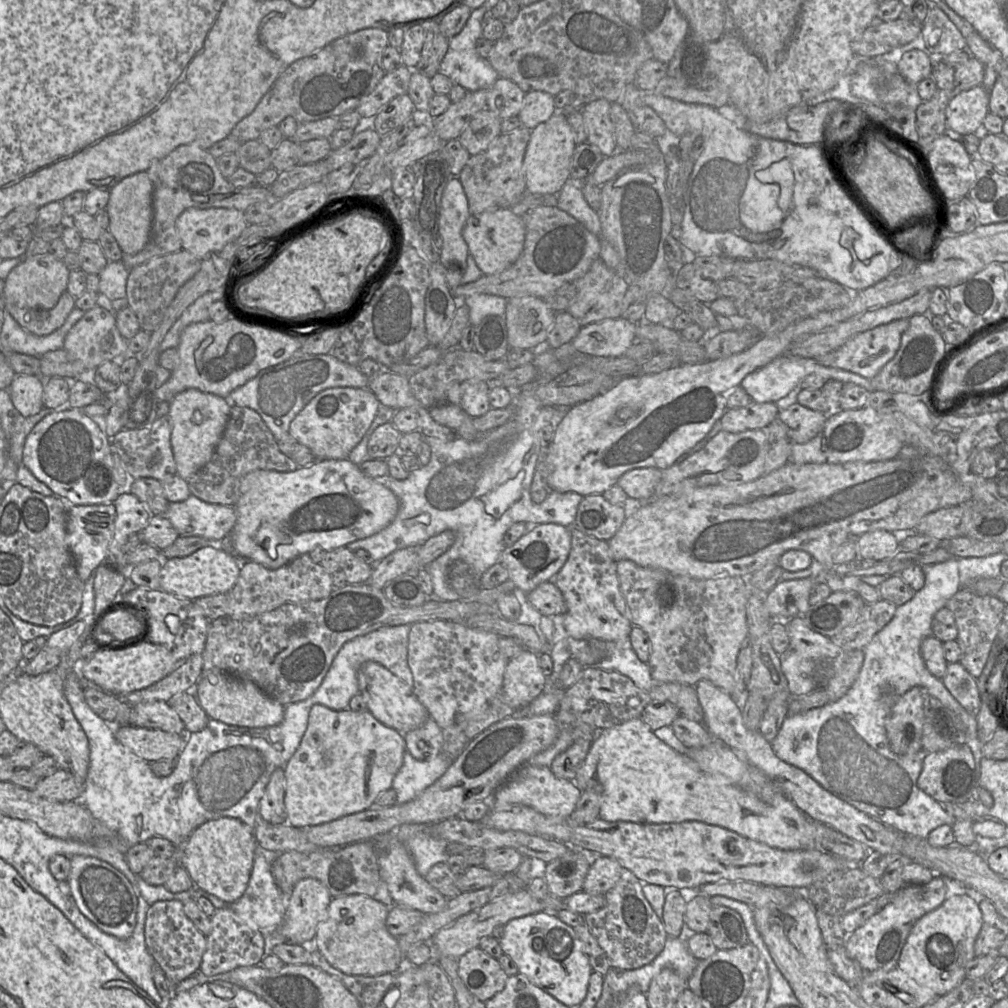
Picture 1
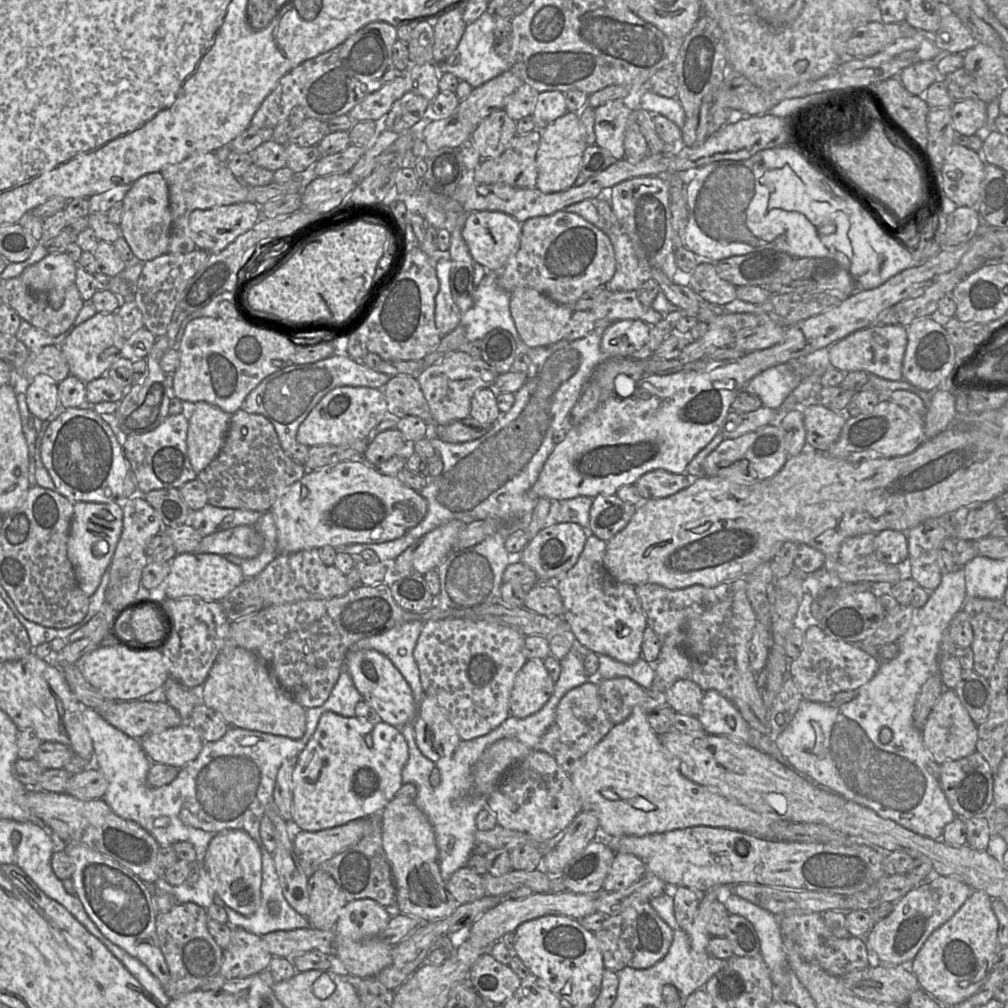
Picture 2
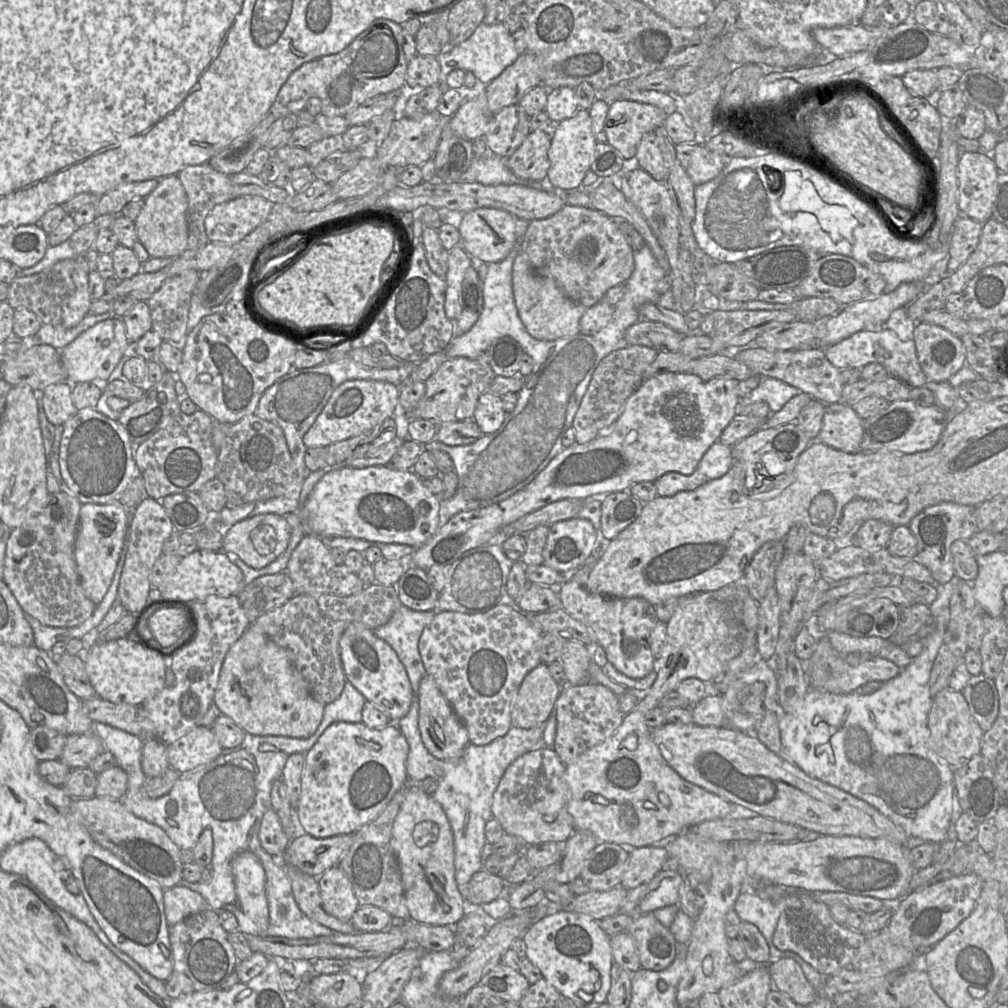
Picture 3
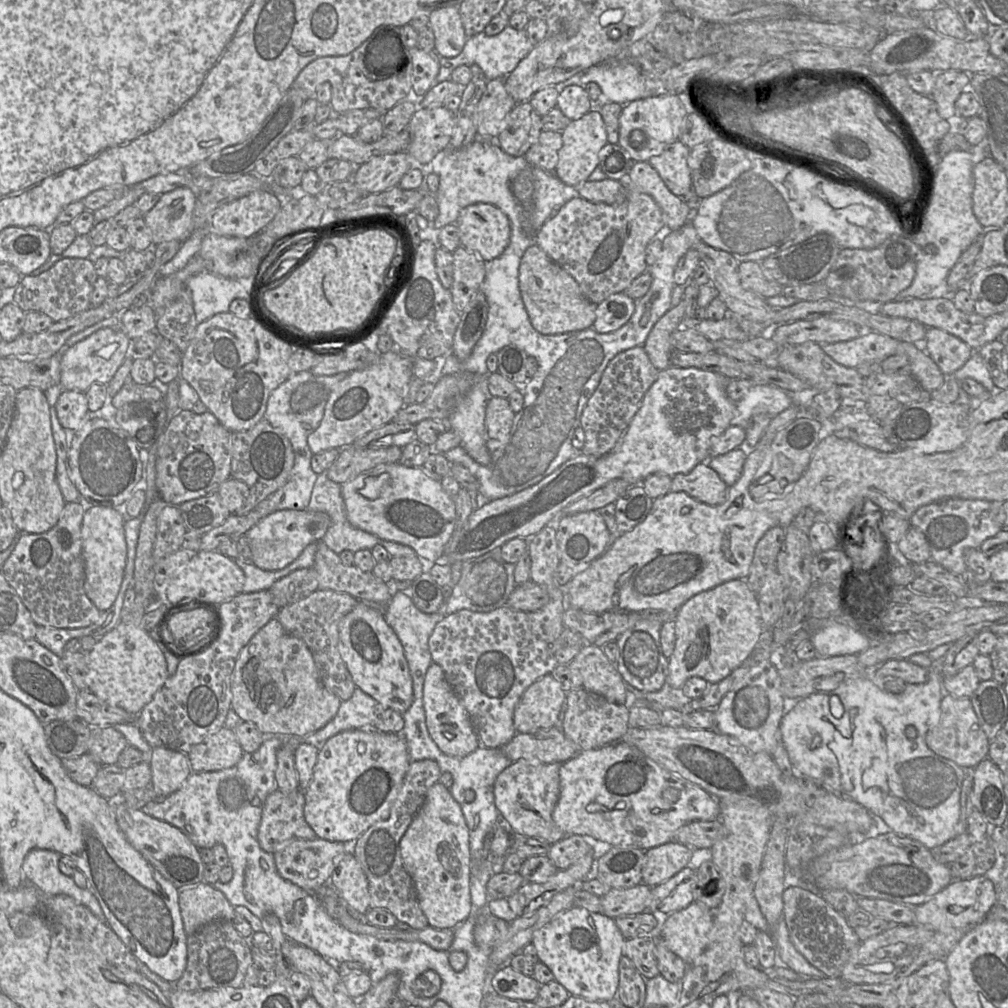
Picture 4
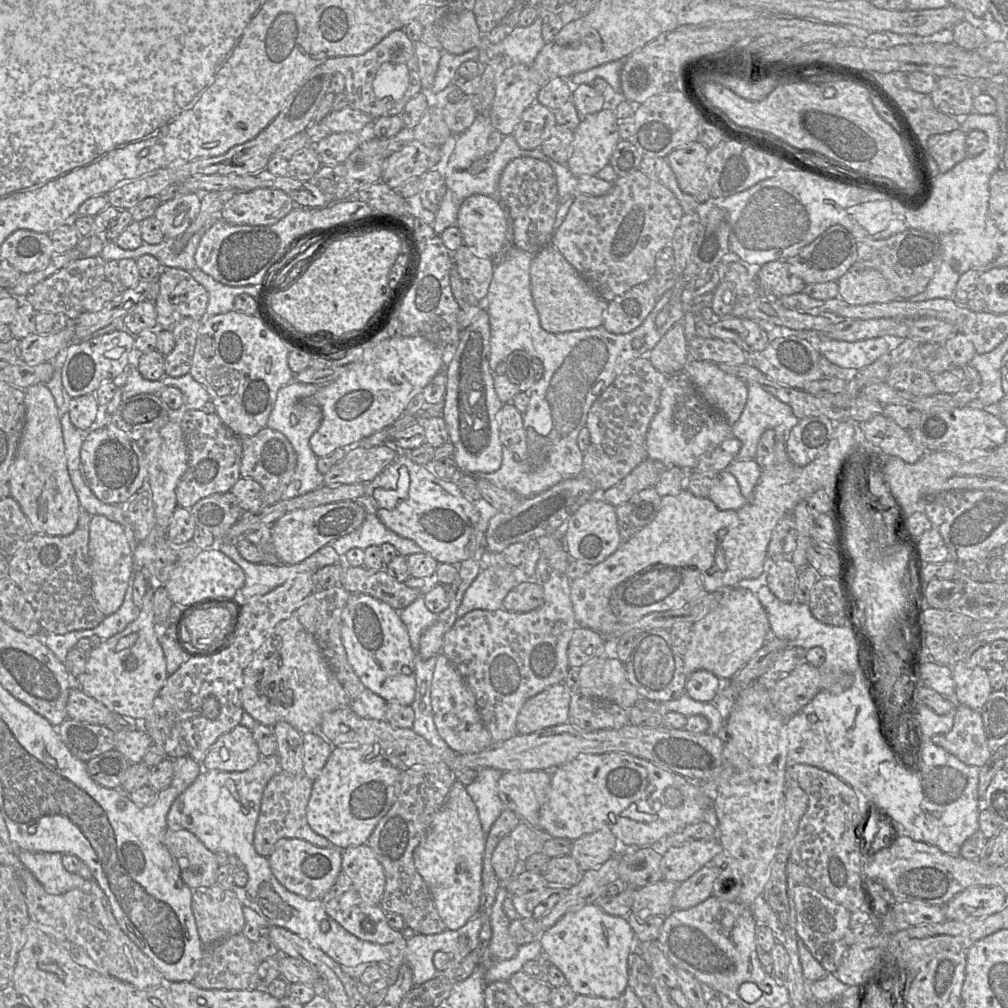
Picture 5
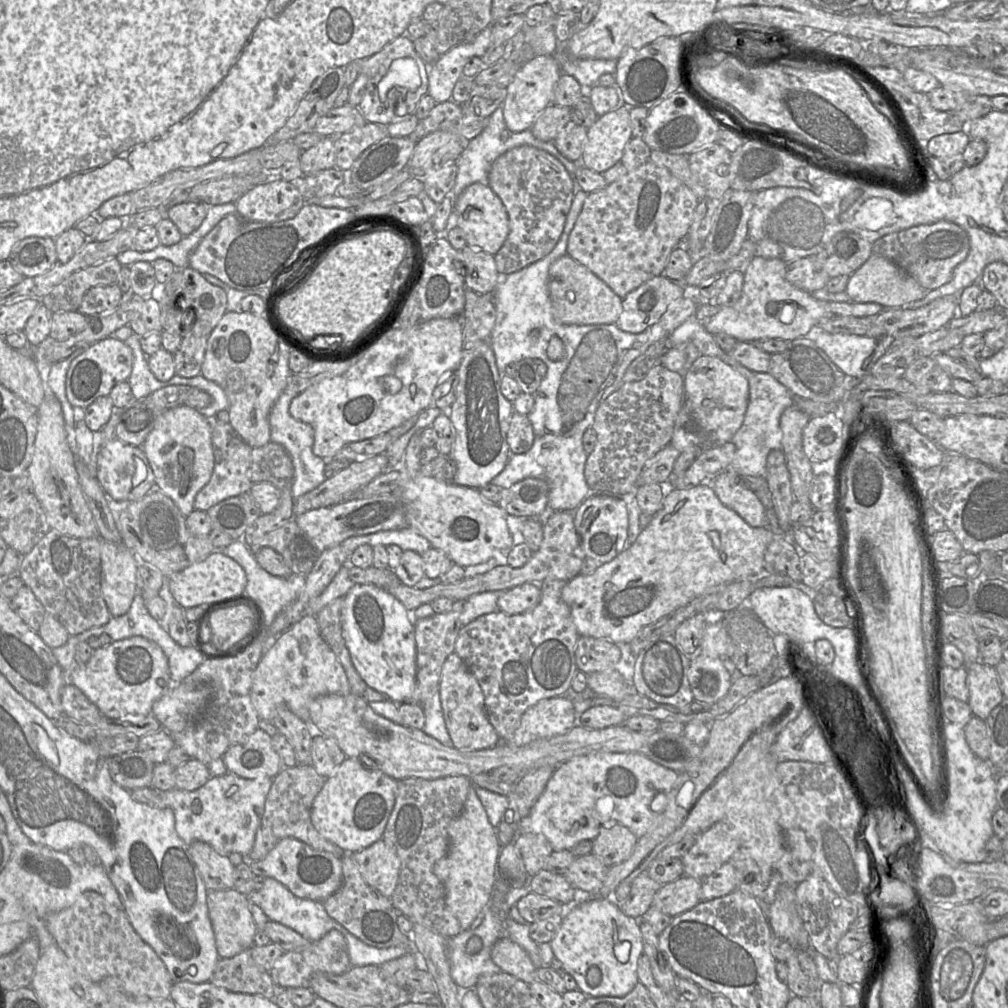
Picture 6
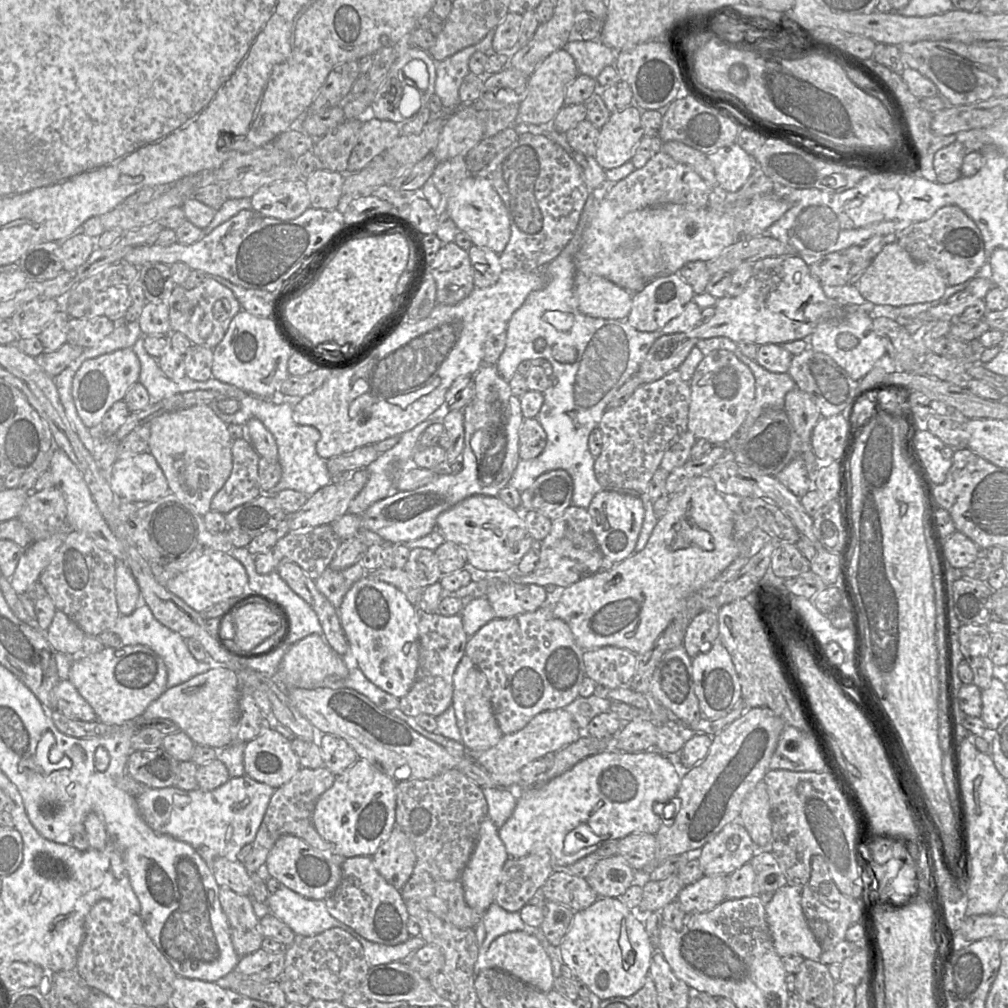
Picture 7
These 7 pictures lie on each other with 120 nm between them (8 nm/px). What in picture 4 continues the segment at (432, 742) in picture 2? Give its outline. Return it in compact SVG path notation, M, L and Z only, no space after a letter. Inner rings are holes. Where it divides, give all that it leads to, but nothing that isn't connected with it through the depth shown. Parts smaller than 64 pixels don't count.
M434 662L425 675L423 706L430 737L443 753L453 757L464 757L481 746L464 706L446 680L443 669Z

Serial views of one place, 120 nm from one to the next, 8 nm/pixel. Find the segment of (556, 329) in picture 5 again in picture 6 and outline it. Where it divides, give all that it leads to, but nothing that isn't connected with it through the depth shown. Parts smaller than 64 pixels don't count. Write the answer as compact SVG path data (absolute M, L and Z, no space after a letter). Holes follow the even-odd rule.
M568 255L549 268L548 290L554 319L565 325L615 324L622 312L622 298L585 266Z

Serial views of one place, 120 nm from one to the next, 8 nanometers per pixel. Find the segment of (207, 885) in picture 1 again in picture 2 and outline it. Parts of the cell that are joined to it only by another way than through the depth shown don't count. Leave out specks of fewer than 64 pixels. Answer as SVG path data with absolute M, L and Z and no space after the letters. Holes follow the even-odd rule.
M224 830L210 841L205 866L218 898L236 912L250 916L261 903L262 855L257 843L243 830Z

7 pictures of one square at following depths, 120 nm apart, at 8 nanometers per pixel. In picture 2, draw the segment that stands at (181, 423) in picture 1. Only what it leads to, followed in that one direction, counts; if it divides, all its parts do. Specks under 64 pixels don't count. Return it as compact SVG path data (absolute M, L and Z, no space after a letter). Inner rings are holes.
M204 401L187 410L187 452L193 470L200 473L219 454L230 425L232 414Z

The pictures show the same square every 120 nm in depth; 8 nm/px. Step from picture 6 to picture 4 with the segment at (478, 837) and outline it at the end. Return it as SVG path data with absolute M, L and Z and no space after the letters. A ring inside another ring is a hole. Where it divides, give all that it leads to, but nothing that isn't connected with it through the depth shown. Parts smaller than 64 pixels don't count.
M436 783L428 789L422 807L400 840L400 852L429 926L453 929L457 923L464 922L472 908L469 829L461 806L443 784Z

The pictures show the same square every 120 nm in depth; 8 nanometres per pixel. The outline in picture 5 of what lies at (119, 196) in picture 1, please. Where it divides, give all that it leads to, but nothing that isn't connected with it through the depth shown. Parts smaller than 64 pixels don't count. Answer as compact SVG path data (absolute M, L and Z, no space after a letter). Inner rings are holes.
M186 192L163 202L154 213L160 222L165 239L182 235L197 217L201 193Z

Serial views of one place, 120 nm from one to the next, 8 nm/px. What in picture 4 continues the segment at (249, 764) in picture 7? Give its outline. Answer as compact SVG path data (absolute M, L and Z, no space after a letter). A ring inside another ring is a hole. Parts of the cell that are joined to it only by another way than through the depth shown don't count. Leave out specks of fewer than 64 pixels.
M222 727L201 743L192 746L187 756L192 771L196 773L231 768L240 761L243 753L233 730Z

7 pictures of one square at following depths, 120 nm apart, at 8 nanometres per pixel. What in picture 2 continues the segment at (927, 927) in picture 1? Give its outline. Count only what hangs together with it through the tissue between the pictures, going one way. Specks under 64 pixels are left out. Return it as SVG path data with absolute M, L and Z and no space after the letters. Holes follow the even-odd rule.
M974 891L959 910L937 928L912 960L912 973L921 989L944 1006L954 1005L976 993L993 970L998 942L998 921L991 907L991 897Z

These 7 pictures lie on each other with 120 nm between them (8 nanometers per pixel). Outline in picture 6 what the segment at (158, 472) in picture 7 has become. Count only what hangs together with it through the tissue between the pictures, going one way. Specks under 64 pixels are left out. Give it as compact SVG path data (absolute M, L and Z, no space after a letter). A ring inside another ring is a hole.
M117 438L105 443L97 455L95 476L111 500L137 501L155 486L155 476L141 447L130 445Z

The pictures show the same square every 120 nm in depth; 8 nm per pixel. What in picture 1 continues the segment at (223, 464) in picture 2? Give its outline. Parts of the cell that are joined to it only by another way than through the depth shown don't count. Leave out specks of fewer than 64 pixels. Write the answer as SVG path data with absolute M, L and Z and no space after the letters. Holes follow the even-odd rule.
M232 406L224 433L210 461L187 479L190 494L211 504L232 506L239 498L241 479L255 470L295 471L298 465L283 454L261 416L248 407Z

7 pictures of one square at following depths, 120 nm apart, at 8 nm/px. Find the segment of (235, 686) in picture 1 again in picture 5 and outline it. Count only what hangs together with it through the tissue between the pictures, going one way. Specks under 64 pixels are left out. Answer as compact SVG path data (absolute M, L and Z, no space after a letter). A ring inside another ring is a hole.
M295 615L281 621L255 652L243 673L240 699L244 712L258 723L274 727L277 722L285 721L302 734L320 727L328 713L349 707L352 701L328 666L317 641Z

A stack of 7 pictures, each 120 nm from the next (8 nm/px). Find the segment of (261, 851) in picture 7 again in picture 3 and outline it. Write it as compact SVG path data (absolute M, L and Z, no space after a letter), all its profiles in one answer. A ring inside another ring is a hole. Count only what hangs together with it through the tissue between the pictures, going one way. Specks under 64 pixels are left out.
M270 808L263 815L258 833L262 848L270 855L280 858L291 839L283 830L277 813Z

